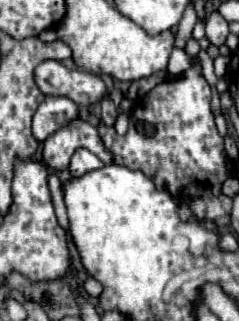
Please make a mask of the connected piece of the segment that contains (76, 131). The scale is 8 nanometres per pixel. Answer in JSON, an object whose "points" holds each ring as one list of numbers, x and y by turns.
{"points":[[74,120,68,126,52,134,42,146,42,160,56,172,68,168,68,162,78,148,88,148,104,164,112,164,112,154,104,148,100,134,94,126,84,120]]}

